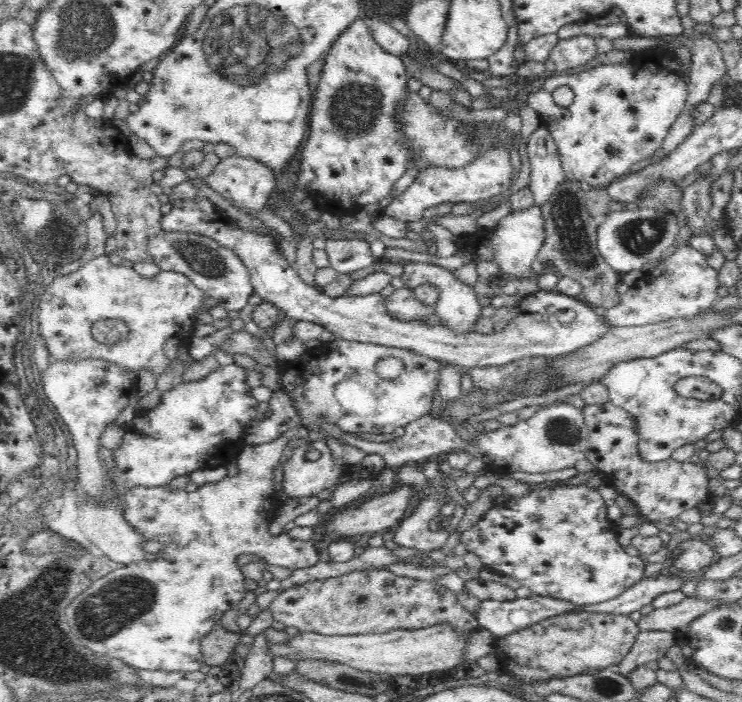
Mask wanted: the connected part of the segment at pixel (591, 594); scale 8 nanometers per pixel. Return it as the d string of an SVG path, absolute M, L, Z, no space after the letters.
M586 484L577 486L562 485L552 488L537 487L534 488L532 492L520 498L514 497L503 504L494 504L493 507L483 514L482 518L476 524L470 529L461 532L460 545L465 547L466 552L474 552L474 554L477 554L486 568L515 578L522 586L526 586L526 588L530 589L533 595L568 601L568 603L573 603L580 607L589 606L590 604L600 605L608 600L613 600L621 596L628 588L631 588L634 584L643 580L643 572L646 564L640 557L628 554L628 551L618 543L618 530L616 529L618 524L608 519L606 508L606 502L598 493L598 489L588 487Z

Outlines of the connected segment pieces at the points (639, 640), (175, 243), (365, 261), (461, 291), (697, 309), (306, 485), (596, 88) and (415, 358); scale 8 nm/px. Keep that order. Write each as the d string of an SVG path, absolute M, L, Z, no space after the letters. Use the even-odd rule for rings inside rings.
M666 630L642 631L638 634L630 653L618 664L618 674L626 677L632 670L649 662L664 662L669 648L675 646L677 634Z
M162 229L149 241L149 252L152 262L157 264L160 270L188 276L206 296L215 299L216 304L224 306L227 311L242 310L248 304L248 298L255 292L249 270L240 257L209 236L191 232L166 232Z
M359 237L351 240L329 239L325 250L330 266L339 273L356 272L377 261L370 250L370 241Z
M408 265L401 274L404 286L409 289L418 288L422 284L431 284L440 291L440 296L436 302L435 313L440 317L440 324L452 329L456 333L469 333L474 331L474 323L482 317L480 303L474 288L456 279L451 270L427 265Z
M690 246L678 247L666 260L646 270L636 284L621 295L616 306L606 309L605 320L613 327L631 327L690 318L710 310L720 298L716 291L719 286L718 271L708 266L702 252Z
M314 440L304 446L296 447L292 456L283 464L283 491L291 497L302 498L302 496L314 496L324 488L334 486L340 480L340 474L348 467L340 467L332 459L332 451L326 440Z
M655 46L649 52L653 59L646 60L646 68L638 68L630 62L628 64L602 64L586 71L581 71L576 74L571 75L559 75L559 76L549 76L545 75L545 79L542 80L543 85L537 92L528 94L528 101L526 102L528 106L531 106L539 115L540 122L543 127L545 127L549 132L552 139L556 142L558 153L561 159L561 164L566 176L566 179L577 181L581 183L582 181L588 183L593 188L596 187L607 187L608 185L614 183L618 179L622 179L630 174L630 168L634 164L645 160L646 158L651 158L660 148L666 136L670 132L670 128L676 123L680 114L683 112L688 100L688 89L687 83L684 82L682 78L682 67L680 67L680 60L674 55L673 52ZM559 86L569 86L574 92L574 102L568 107L560 107L552 98L552 92L556 90ZM611 149L616 149L618 152L616 154L611 154Z
M336 338L333 341L324 341L317 347L307 349L294 361L283 363L280 361L276 369L280 374L283 374L278 380L280 388L291 397L302 426L320 426L326 421L326 423L338 425L345 432L390 434L395 428L405 427L409 422L418 420L421 416L426 416L431 412L434 396L439 393L438 374L442 370L442 361L418 355L402 348ZM387 356L398 357L406 365L404 372L394 380L380 378L375 371L376 363Z

